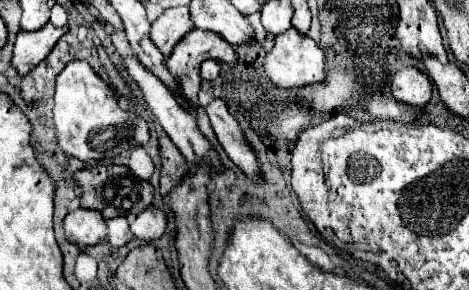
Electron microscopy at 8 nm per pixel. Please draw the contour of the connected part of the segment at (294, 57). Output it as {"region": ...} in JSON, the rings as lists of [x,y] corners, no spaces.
{"region":[[[290,27],[288,31],[276,35],[274,47],[272,51],[264,57],[262,63],[268,79],[282,89],[290,89],[290,87],[304,87],[304,85],[312,85],[312,83],[320,83],[324,81],[324,53],[322,49],[308,37],[298,33],[294,27]]]}

